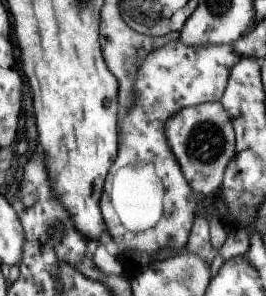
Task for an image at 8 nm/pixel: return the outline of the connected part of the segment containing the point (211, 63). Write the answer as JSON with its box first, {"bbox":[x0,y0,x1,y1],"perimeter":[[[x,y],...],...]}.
{"bbox":[99,40,239,262],"perimeter":[[[180,40],[170,41],[166,43],[163,47],[148,53],[143,60],[143,63],[138,67],[136,73],[136,80],[133,82],[133,107],[128,111],[127,115],[124,115],[122,119],[118,121],[118,132],[119,132],[119,141],[118,141],[118,150],[110,168],[108,169],[106,178],[103,182],[102,192],[99,196],[99,211],[101,212],[102,220],[104,221],[105,230],[111,238],[120,238],[124,236],[124,232],[146,232],[146,238],[138,238],[138,246],[130,244],[132,252],[146,252],[146,254],[140,254],[140,256],[146,256],[149,258],[150,262],[154,262],[154,256],[161,250],[165,248],[171,248],[171,251],[176,249],[182,249],[186,240],[188,240],[188,232],[192,224],[192,220],[195,218],[195,206],[198,202],[197,194],[194,194],[193,190],[188,186],[187,180],[184,180],[182,176],[179,164],[176,162],[176,159],[173,157],[173,154],[170,152],[169,146],[166,144],[163,124],[164,121],[178,112],[181,108],[184,107],[193,107],[194,105],[199,105],[208,101],[219,101],[222,96],[223,90],[225,89],[227,83],[227,76],[229,75],[229,70],[232,68],[233,64],[236,64],[236,61],[239,59],[239,56],[233,51],[232,46],[230,45],[213,45],[213,44],[203,44],[198,46],[185,45]]]}

